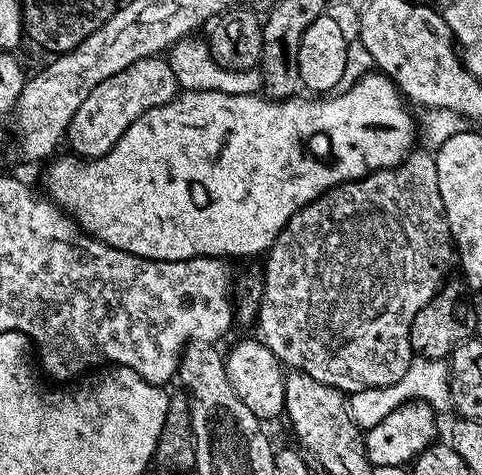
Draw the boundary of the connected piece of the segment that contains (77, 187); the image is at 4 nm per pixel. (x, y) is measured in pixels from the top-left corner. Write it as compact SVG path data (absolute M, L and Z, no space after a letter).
M380 72L364 74L355 85L342 89L332 96L305 97L309 98L298 96L274 100L260 93L228 94L210 90L181 90L177 97L167 104L156 106L140 114L127 128L127 132L123 132L121 139L113 145L111 152L107 152L103 157L88 160L80 156L54 157L45 170L46 191L44 190L44 193L62 210L68 212L84 233L107 243L111 248L140 258L150 258L153 262L178 262L188 258L221 258L222 256L226 259L245 258L248 254L264 255L273 245L273 241L277 239L282 228L289 223L291 216L295 216L295 212L303 209L308 202L314 202L320 194L326 194L331 188L341 186L344 182L354 182L356 178L365 178L376 170L392 170L394 166L399 165L414 153L416 146L413 145L418 145L419 142L418 119L414 115L413 118L409 115L410 107L403 101L403 95L396 84Z

